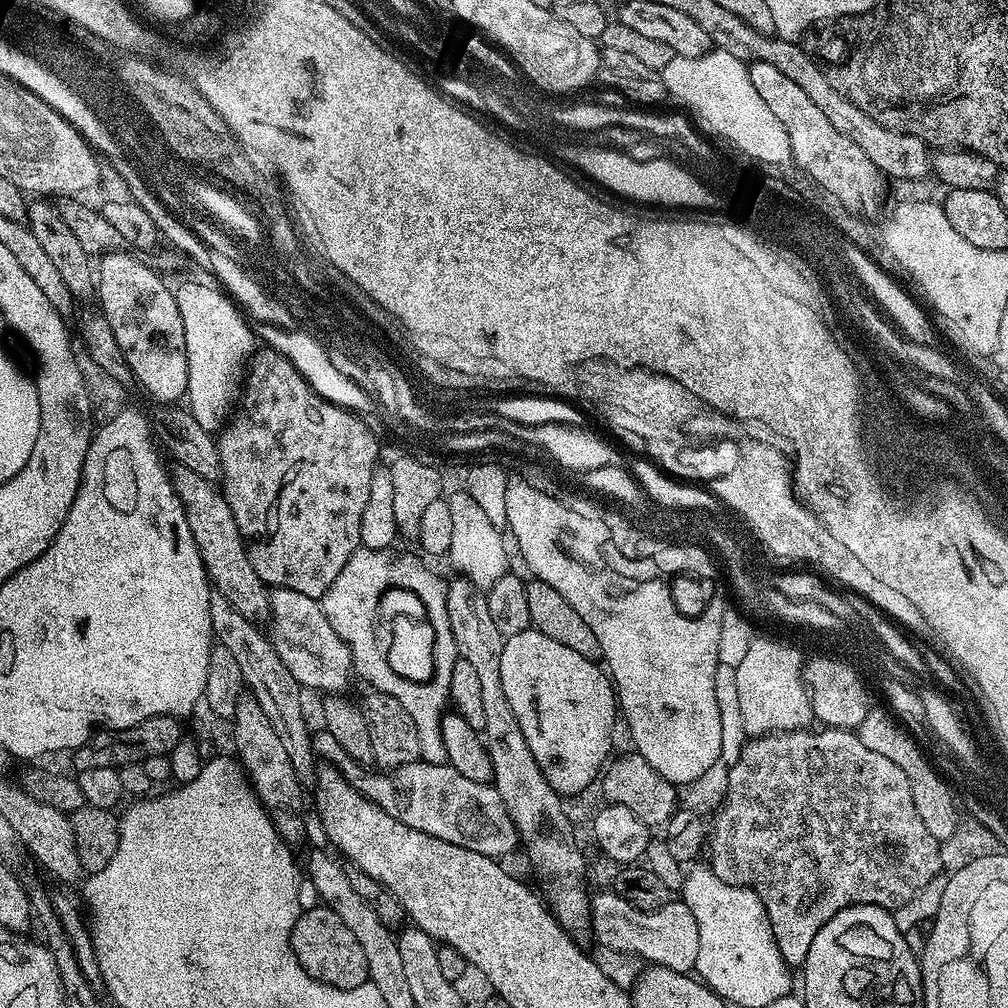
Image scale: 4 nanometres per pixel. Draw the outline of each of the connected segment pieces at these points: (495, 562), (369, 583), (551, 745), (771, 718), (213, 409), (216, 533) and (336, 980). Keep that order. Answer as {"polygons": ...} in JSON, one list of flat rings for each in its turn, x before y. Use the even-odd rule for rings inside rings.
{"polygons":[[[460,490,453,496,447,497,450,514,454,525,454,535,450,542,447,559,457,568,459,575,465,580,474,582,482,589,488,589,498,578,509,571,508,548,504,545,505,537,498,530,494,530,494,522,478,506,478,502,466,490]],[[363,546,353,552,350,562,342,566,342,574,334,578,330,590,321,596,319,601,326,618,330,618,330,626,342,638,342,642,348,644,348,649,352,655,352,666,357,677,360,676,366,683,377,692,385,692,394,698,414,718,414,726,418,726,418,742,420,743,420,759,428,763,446,764,448,758,445,743,442,742,442,726,440,719,444,716,445,709,449,707,450,701,448,691,450,690,450,670,454,670,454,662,458,658,454,634,450,630,450,618,446,610,446,594,448,593,445,581,440,581,440,576,432,568,427,568,423,564,425,561,419,555,407,556,404,552,394,552,395,550,368,549],[382,582,396,582,402,586,410,586,416,592,422,594,426,600,426,606,414,610,414,622,424,624,430,628,432,638,448,642,448,648,436,648,436,658,438,658,438,676,434,684,422,684,414,686,410,680,400,680,394,676,384,662,378,642,372,636,372,620,374,620,374,604,378,598,378,592,382,590]],[[530,627,522,634,505,639,502,690,506,690,506,699,514,709,518,726,522,726,526,746,530,746,530,754,534,754,534,762,538,762,553,790,561,798,569,798,586,791,592,783,593,787,609,763,608,751,612,748,612,731,616,728,616,720,618,724,616,689,612,687,607,671,597,661,582,658,582,654,570,650,570,646,562,646,562,642,554,642,554,638,546,638,546,634]],[[762,634,750,644,747,655,736,667,738,702,741,703,743,725,749,737,755,738,777,732,807,729,815,716,804,681,805,657,790,644,784,644]],[[184,284,174,292,186,334,186,408,203,430,213,434,223,432,224,425,235,413,254,355,253,325,246,319,245,313,219,287,216,288,208,284]],[[181,466,175,469,172,485,184,504,186,520,190,522,190,534,194,534,198,554,215,591,224,596,247,619,255,622,267,621,270,616,269,585,258,578,258,570,252,565,247,543,238,530,238,522,234,522,234,514,223,491,218,490,215,483,202,478,202,475]],[[326,906,320,908,305,907,292,931,292,949,306,974,323,984,329,984,342,990,357,988,369,983,366,953,358,946,358,938,334,910]]]}

